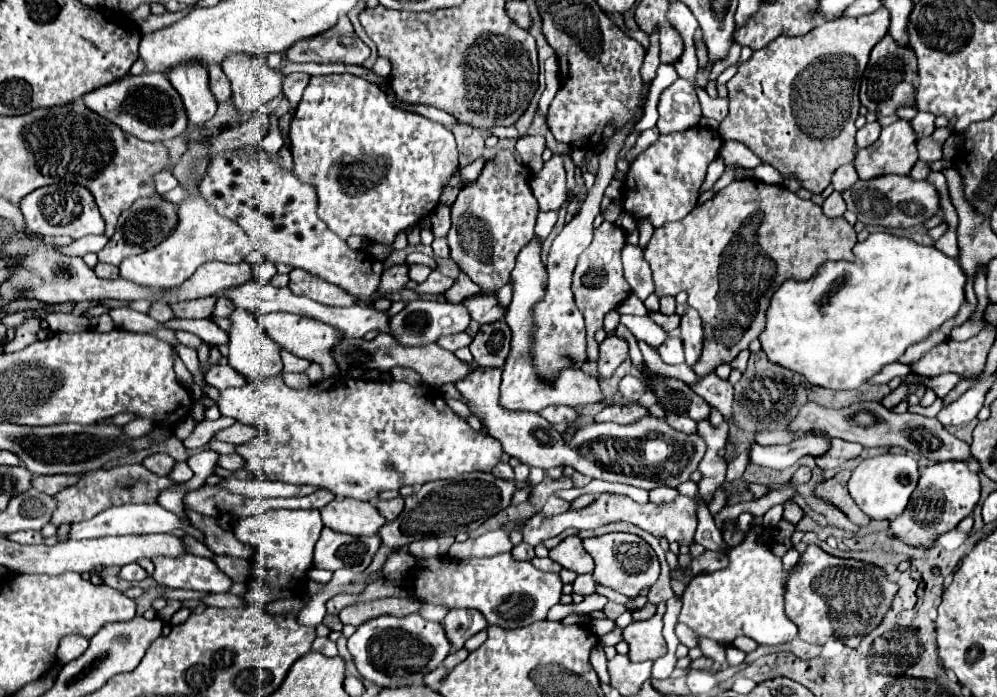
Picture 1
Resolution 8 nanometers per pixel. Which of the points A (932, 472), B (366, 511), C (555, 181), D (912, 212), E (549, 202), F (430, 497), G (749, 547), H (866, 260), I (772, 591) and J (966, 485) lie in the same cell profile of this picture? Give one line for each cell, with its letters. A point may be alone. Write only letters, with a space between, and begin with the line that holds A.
A J
B
C E
D
F
G I
H

